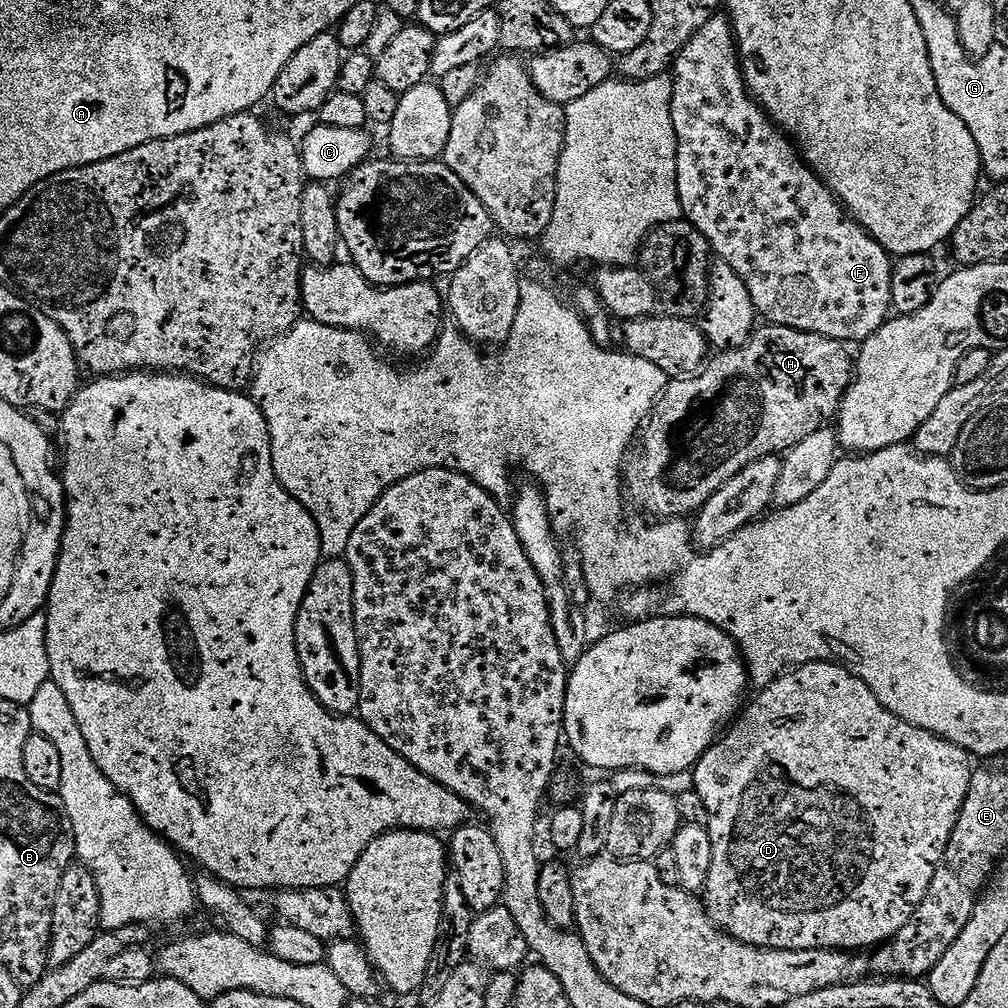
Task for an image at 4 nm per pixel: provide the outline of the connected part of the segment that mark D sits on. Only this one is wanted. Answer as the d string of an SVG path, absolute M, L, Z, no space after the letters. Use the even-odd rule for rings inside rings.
M839 662L801 664L783 676L777 676L759 695L749 708L747 705L735 717L734 723L716 743L704 751L704 757L694 769L696 792L708 811L706 827L712 843L712 861L706 885L707 915L717 929L754 948L771 948L778 952L815 948L875 949L885 940L897 936L909 924L928 892L968 792L969 757L963 748L957 748L939 736L923 732L890 714L880 705L878 698L874 698L870 689Z

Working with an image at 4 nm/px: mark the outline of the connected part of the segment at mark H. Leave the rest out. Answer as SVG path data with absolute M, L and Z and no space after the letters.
M764 326L740 348L713 355L695 374L676 378L665 388L648 417L638 443L622 465L622 484L652 518L688 518L730 478L767 456L787 453L837 411L854 375L854 360L843 343L793 328Z

